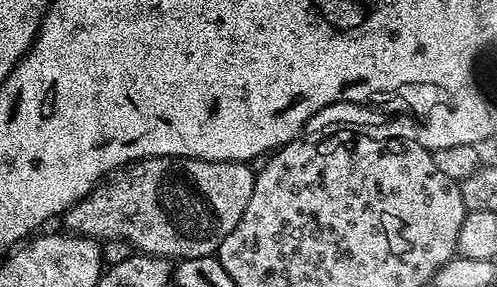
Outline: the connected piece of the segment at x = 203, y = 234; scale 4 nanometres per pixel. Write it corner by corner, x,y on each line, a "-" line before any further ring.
147,157
145,161
134,161
131,165
125,165
123,169
115,170
111,175
104,178
99,185
93,187
78,203
74,203
68,208
68,212
63,214
62,221
65,221
67,232
79,233
82,237
99,239
101,242
107,241
129,241
133,250
149,253
155,257
167,257
169,259
194,259
195,257
210,257
219,250
222,239
238,227
238,219
242,219
242,211
246,211
246,203
250,203
252,188
256,182
256,173
251,164
243,161
199,161
193,157

